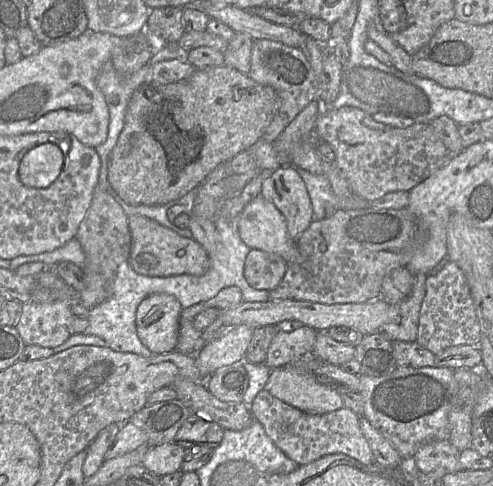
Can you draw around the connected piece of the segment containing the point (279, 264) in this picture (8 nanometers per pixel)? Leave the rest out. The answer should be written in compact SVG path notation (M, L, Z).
M251 249L244 264L244 277L257 290L271 291L281 282L288 269L287 262L279 255Z

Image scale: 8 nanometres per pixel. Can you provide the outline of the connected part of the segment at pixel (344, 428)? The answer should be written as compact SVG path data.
M262 390L251 403L250 413L252 417L263 426L266 435L271 439L274 445L299 466L309 464L321 457L332 454L344 454L365 465L374 463L374 456L370 446L360 429L360 417L350 409L343 407L327 414L310 415L286 404L272 396L269 392Z

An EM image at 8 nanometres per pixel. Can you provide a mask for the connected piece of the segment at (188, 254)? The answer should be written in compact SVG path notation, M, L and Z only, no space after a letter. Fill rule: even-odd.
M140 215L129 216L128 225L131 234L128 262L137 273L146 276L201 276L207 272L210 266L209 255L193 238L182 237L155 220Z

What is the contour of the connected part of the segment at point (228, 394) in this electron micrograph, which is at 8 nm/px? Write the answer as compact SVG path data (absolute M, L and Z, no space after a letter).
M241 360L215 371L205 381L208 391L224 402L242 402L249 385L249 377L243 364Z

